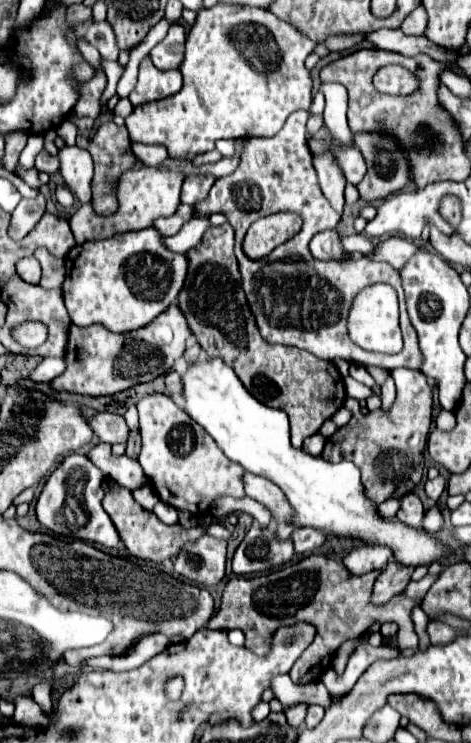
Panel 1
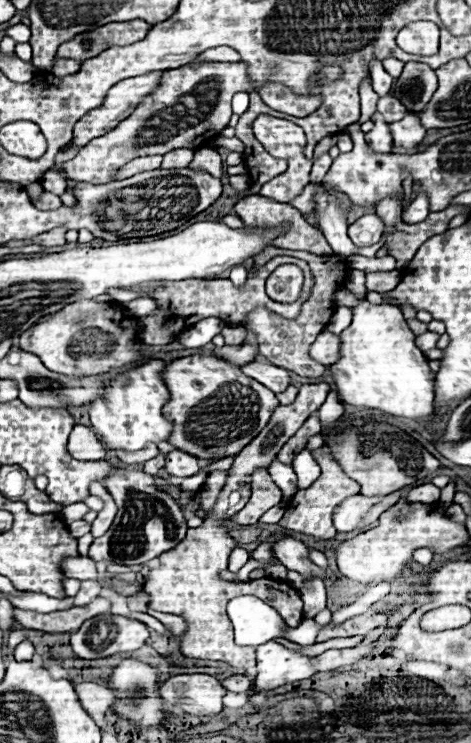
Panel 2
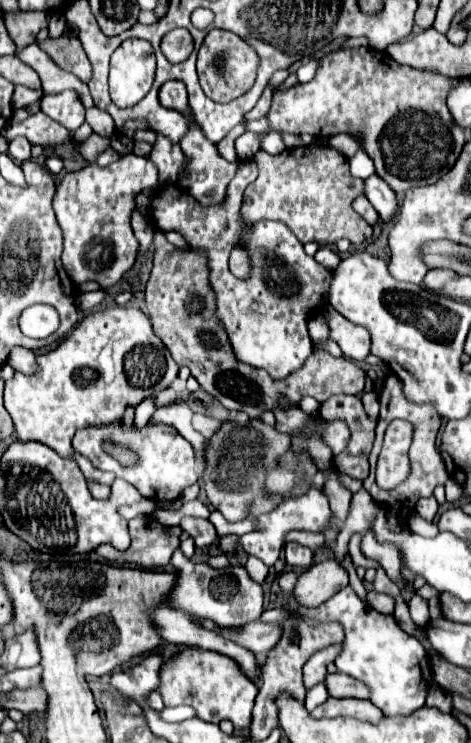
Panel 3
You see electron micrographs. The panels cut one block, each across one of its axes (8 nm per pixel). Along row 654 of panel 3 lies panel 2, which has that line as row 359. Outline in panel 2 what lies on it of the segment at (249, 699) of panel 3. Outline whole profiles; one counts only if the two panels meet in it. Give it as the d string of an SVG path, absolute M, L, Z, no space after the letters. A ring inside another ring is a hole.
M214 352L172 360L164 366L162 378L170 392L170 402L162 410L164 418L172 422L168 442L186 454L194 454L200 462L236 456L248 442L252 442L252 438L256 438L256 434L260 434L268 424L272 410L278 406L272 390L260 386L260 382L252 382L246 374L240 374L238 366L224 362L224 358Z

